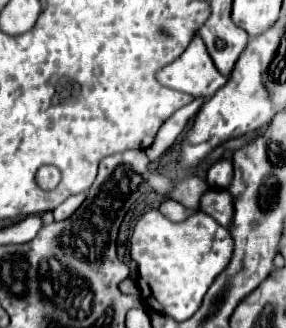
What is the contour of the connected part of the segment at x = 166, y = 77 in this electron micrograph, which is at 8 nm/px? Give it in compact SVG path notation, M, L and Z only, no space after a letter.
M194 35L186 51L174 63L160 69L156 77L170 89L202 99L210 99L226 83L226 77L214 67L200 35Z

